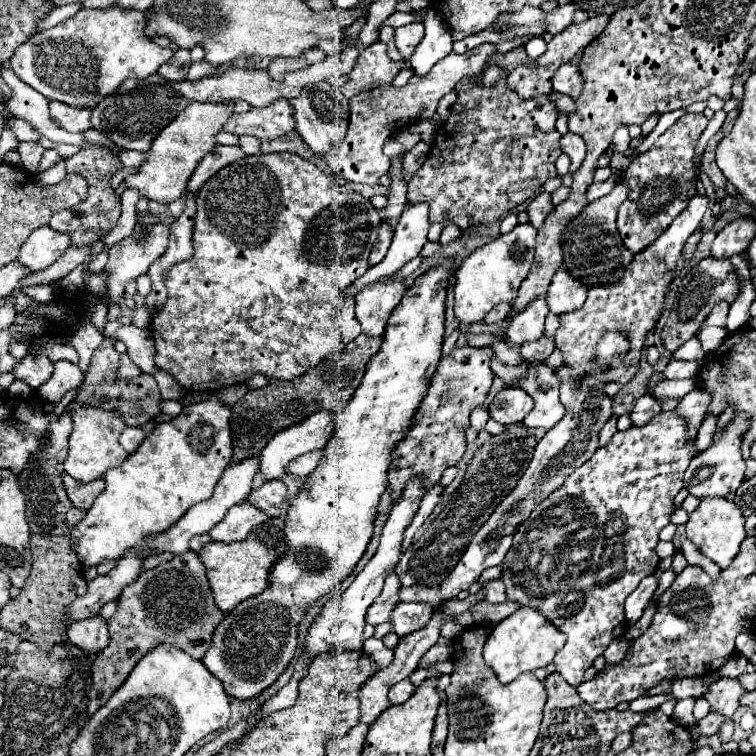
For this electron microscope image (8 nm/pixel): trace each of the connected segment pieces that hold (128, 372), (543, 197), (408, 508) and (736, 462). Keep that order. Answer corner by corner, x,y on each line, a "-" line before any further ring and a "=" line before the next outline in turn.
125,353
125,355
121,355
121,359
119,359
119,373
123,373
125,377
137,377
141,371
139,371
139,367
129,359
129,355
=
539,193
527,207
527,213
529,213
529,223
535,225
537,229
541,227
541,223
545,221
545,217
553,211
553,205
551,205
551,195
549,193
=
413,477
401,497
397,499
397,503
393,505
393,511
389,515
389,521
387,525
383,527
383,533
381,533
381,543
379,543
379,549
377,553
373,555
373,559
367,563
367,567
355,577
355,581
351,583
351,587
343,593
341,601
331,601
327,603
319,617
315,619
315,623
311,625
311,631
307,635
307,645
305,649
309,651
311,657
315,655
321,655
325,651
329,651
329,647
341,647
341,649
347,649
347,651
353,651
353,649
361,649
363,647
363,627
365,627
365,613
369,609
369,605
381,595
381,589
383,589
383,583
385,583
385,577
395,569
395,565
399,563
401,559
401,543
403,543
403,533
405,529
411,525
413,517
417,515
419,511
419,505
421,505
421,499
425,495
425,477
=
739,413
735,415
723,429
723,435
721,439
717,441
711,441
711,445
701,451
699,455
695,455
689,463
689,469
685,471
685,489
699,497
699,499
705,499
705,497
725,497
727,493
735,491
743,479
745,479
745,459
741,455
741,441
743,441
743,435
749,431
749,425
751,425
751,417
747,413

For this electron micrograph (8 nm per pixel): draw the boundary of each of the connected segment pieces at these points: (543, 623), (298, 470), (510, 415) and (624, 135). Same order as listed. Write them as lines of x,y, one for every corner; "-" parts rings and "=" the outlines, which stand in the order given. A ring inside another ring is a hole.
521,607
493,627
483,649
483,657
485,663
497,673
497,679
501,683
511,683
521,673
547,667
563,645
565,645
565,635
559,629
555,629
555,625
545,615
537,613
533,607
=
309,451
305,455
299,455
285,467
285,473
297,475
297,477
307,477
317,467
319,459
321,459
321,451
=
503,389
495,395
493,403
489,405
491,417
503,425
523,421
531,409
533,409
533,399
525,395
523,389
=
619,127
617,133
615,133
615,137
613,137
611,149
613,149
613,151
625,151
625,149
629,147
629,143
631,143
631,137
629,137
627,127

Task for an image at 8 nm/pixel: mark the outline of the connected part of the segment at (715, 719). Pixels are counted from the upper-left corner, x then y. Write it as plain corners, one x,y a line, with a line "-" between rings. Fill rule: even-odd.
709,713
705,719
701,719
697,725
699,725
699,729
701,729
701,733
703,735
715,735
717,731
719,731
719,727
721,727
721,723
725,721
723,715
719,715
719,713

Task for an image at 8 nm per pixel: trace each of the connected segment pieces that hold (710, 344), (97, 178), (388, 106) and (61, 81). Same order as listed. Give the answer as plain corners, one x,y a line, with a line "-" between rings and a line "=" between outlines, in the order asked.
703,327
697,333
697,339
699,339
701,349
705,353
713,353
713,349
717,349
717,345
721,345
721,341
725,337
727,337
727,331
725,329
719,329
719,327
=
85,147
79,153
75,153
73,157
65,159
65,163
67,163
67,173
83,175
85,179
89,179
89,197
73,209
65,209
65,211
55,213
49,221
49,225
61,233
67,233
71,237
71,245
91,245
91,243
99,241
103,235
107,235
115,227
115,223
119,221
121,197
115,193
109,179
119,169
123,169
123,165
115,153
111,153
103,147
=
483,43
463,55
449,53
449,57
441,59
431,71
429,77
411,77
405,87
393,87
393,85
381,85
369,93
359,93
349,99
351,105
351,121
349,121
349,133
343,139
339,147
333,147
329,155
323,159
327,165
337,173
353,183
367,183
377,185
379,179
389,173
389,157
383,155
383,143
387,137
391,137
393,131
399,131
401,127
417,121
417,119
431,119
435,115
437,103
441,97
455,89
455,85
463,77
477,77
487,57
495,53
495,47
489,43
=
83,9
75,17
67,19
65,23
51,27
47,31
39,31
33,35
25,45
19,45
21,49
15,51
11,57
11,69
15,75
31,85
35,91
45,95
47,99
57,99
61,103
67,103
77,109
93,109
103,97
117,91
121,83
129,77
133,79
145,79
157,69
167,63
173,55
171,47
159,47
145,35
147,15
145,11
137,9

